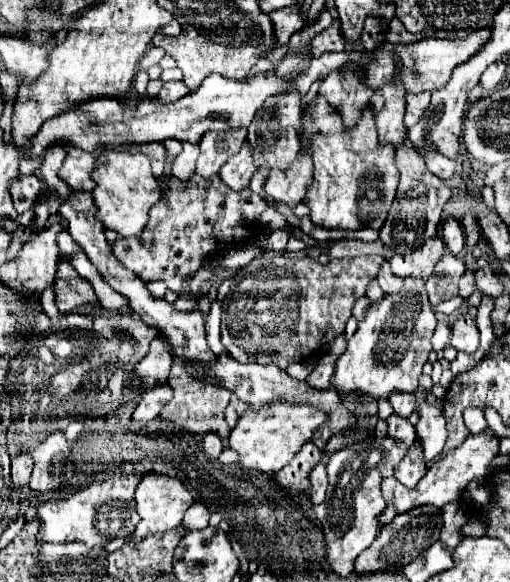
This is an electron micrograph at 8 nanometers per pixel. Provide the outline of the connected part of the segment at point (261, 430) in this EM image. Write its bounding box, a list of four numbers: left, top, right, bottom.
[230,399,328,475]

